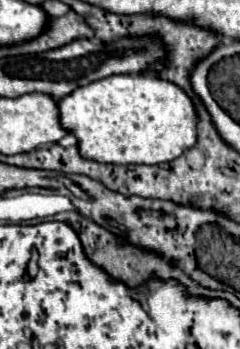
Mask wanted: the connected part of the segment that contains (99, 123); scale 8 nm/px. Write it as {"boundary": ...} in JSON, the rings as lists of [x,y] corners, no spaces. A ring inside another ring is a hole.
{"boundary":[[[111,75],[89,85],[77,87],[57,101],[61,127],[77,137],[79,155],[83,159],[115,165],[157,165],[181,155],[197,141],[197,117],[191,99],[173,83],[153,79],[151,75]]]}

